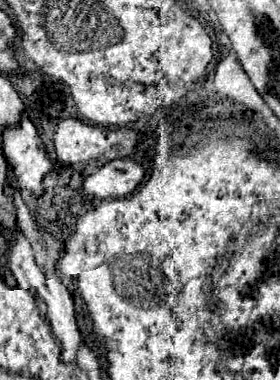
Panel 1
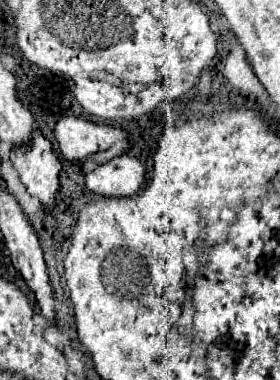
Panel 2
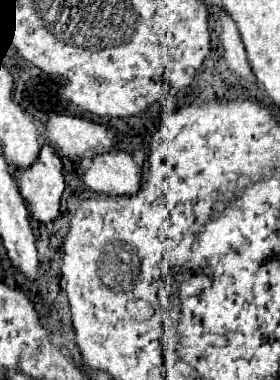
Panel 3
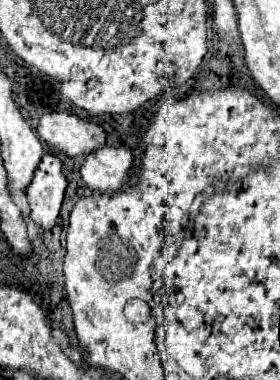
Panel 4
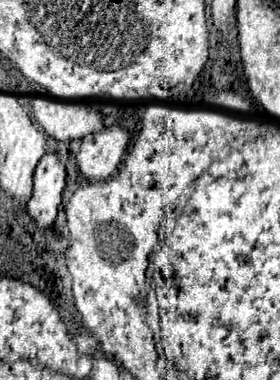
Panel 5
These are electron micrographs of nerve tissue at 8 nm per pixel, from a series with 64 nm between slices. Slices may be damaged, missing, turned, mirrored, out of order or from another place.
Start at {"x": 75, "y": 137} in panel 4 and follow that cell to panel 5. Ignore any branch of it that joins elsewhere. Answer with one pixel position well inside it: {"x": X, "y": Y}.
{"x": 61, "y": 117}

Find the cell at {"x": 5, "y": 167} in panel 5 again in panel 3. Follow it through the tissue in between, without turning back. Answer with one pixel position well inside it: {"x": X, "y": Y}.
{"x": 14, "y": 127}

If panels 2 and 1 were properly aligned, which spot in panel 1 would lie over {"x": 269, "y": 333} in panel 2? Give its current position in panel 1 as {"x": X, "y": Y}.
{"x": 275, "y": 331}

